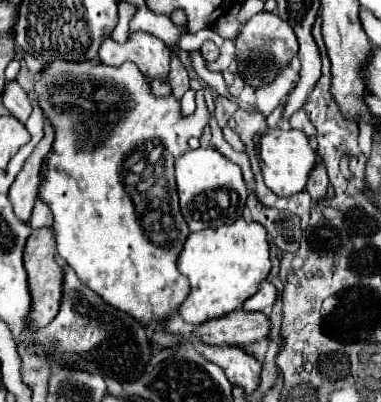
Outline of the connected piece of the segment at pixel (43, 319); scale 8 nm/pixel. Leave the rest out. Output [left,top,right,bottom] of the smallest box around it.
[23,228,63,330]

